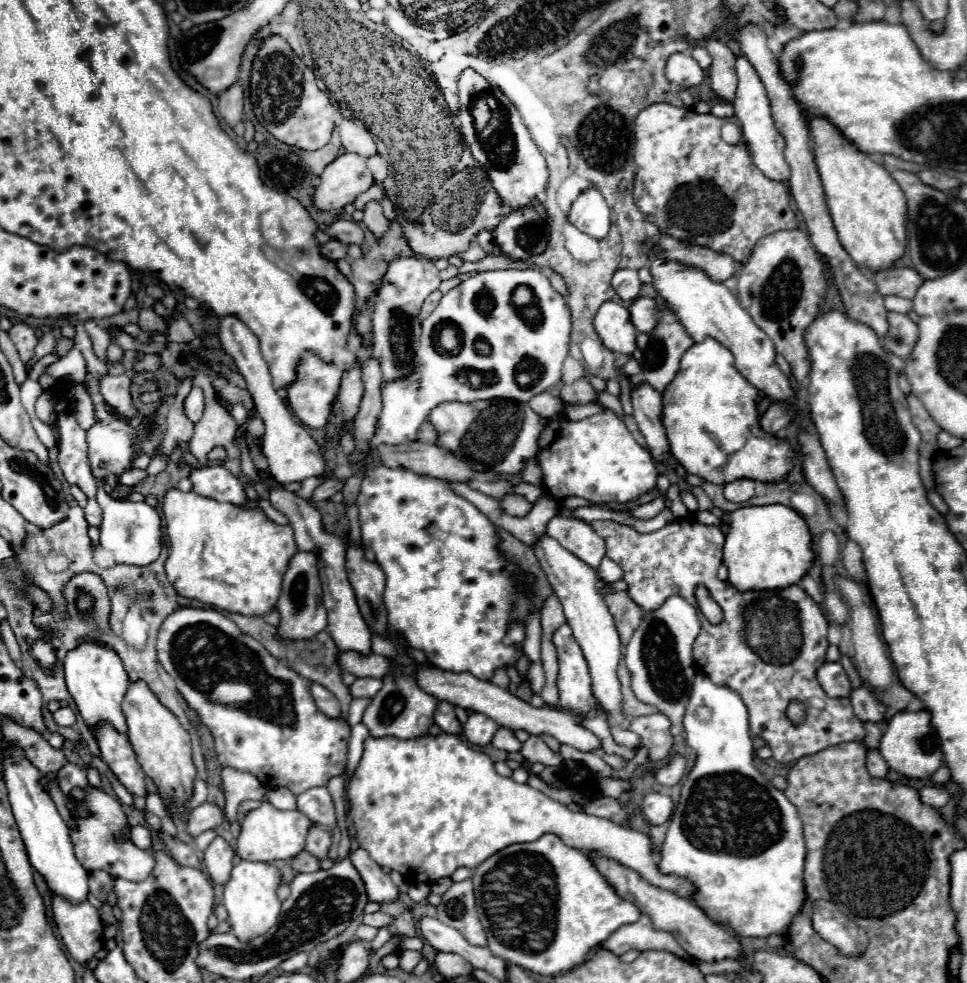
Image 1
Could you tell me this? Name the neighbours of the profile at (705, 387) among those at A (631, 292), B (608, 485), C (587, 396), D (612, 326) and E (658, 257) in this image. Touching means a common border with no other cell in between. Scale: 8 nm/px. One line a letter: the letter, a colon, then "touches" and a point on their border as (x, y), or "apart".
A: apart
B: apart
C: apart
D: apart
E: touches (732, 360)

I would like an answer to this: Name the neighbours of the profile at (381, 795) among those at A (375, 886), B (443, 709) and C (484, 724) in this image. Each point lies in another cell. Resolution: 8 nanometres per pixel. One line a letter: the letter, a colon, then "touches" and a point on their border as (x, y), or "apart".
A: touches (370, 856)
B: touches (451, 732)
C: touches (470, 743)

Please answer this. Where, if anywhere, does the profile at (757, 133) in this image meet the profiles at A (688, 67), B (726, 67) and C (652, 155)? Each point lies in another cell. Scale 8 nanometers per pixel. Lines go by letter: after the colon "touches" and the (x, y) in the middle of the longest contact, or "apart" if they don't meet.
A: apart
B: touches (736, 78)
C: touches (759, 168)

